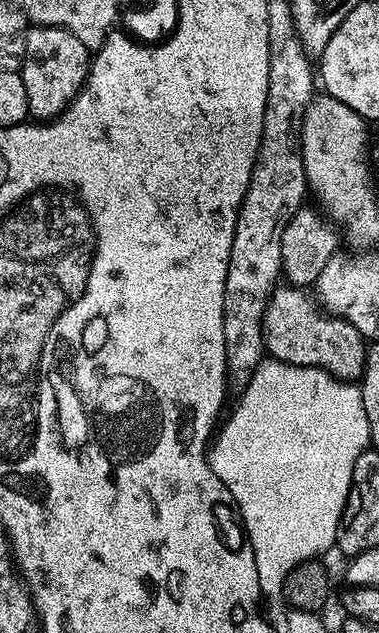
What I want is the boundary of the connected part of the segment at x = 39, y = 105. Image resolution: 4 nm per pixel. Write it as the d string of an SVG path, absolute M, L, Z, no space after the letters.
M38 24L32 25L25 34L25 52L21 56L21 73L25 80L25 96L29 96L29 115L35 120L54 120L63 113L64 110L70 106L72 100L79 95L79 89L87 82L87 76L91 68L91 59L93 57L92 51L85 48L85 44L81 44L81 40L77 40L77 36L73 36L73 32L64 30L62 26L40 26Z

